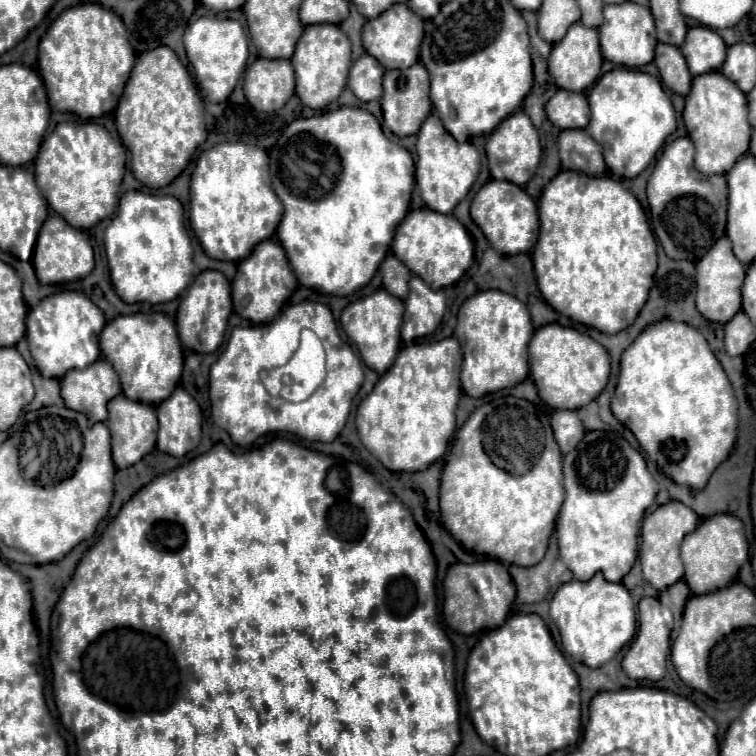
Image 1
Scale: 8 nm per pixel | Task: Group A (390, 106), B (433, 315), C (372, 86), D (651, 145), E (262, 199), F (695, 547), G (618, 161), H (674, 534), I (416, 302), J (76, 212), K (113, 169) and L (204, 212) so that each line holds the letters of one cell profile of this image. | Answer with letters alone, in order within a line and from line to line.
A
B I
C
D G
E L
F
H
J K

